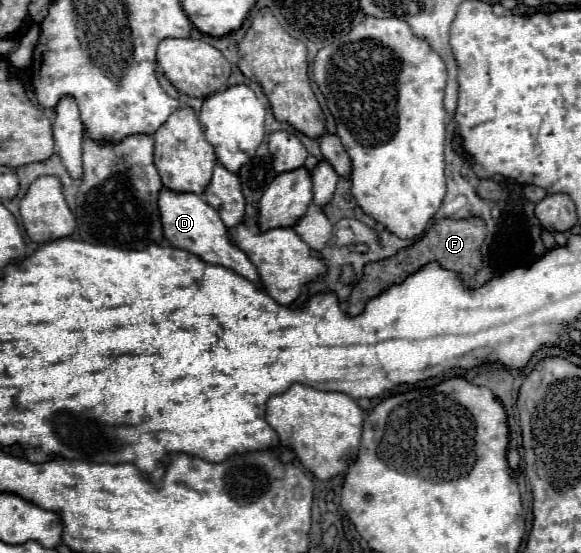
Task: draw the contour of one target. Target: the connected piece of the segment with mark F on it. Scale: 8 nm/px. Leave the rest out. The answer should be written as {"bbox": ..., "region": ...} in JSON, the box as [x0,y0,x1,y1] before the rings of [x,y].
{"bbox":[346,217,486,317],"region":[[[478,217],[460,219],[460,221],[454,221],[454,219],[438,219],[438,221],[434,221],[434,225],[426,231],[426,235],[422,239],[414,241],[414,245],[398,251],[390,259],[368,263],[364,267],[364,277],[354,287],[354,291],[352,291],[350,299],[348,299],[348,305],[346,305],[346,313],[352,315],[352,317],[360,315],[364,311],[366,303],[372,297],[378,297],[382,291],[390,289],[392,285],[402,283],[408,275],[416,273],[422,265],[428,265],[428,263],[440,263],[448,271],[458,271],[460,279],[470,287],[470,283],[472,283],[472,279],[474,279],[476,271],[478,271],[476,267],[482,261],[482,257],[480,257],[480,245],[482,245],[484,237],[486,237],[486,225]]]}

